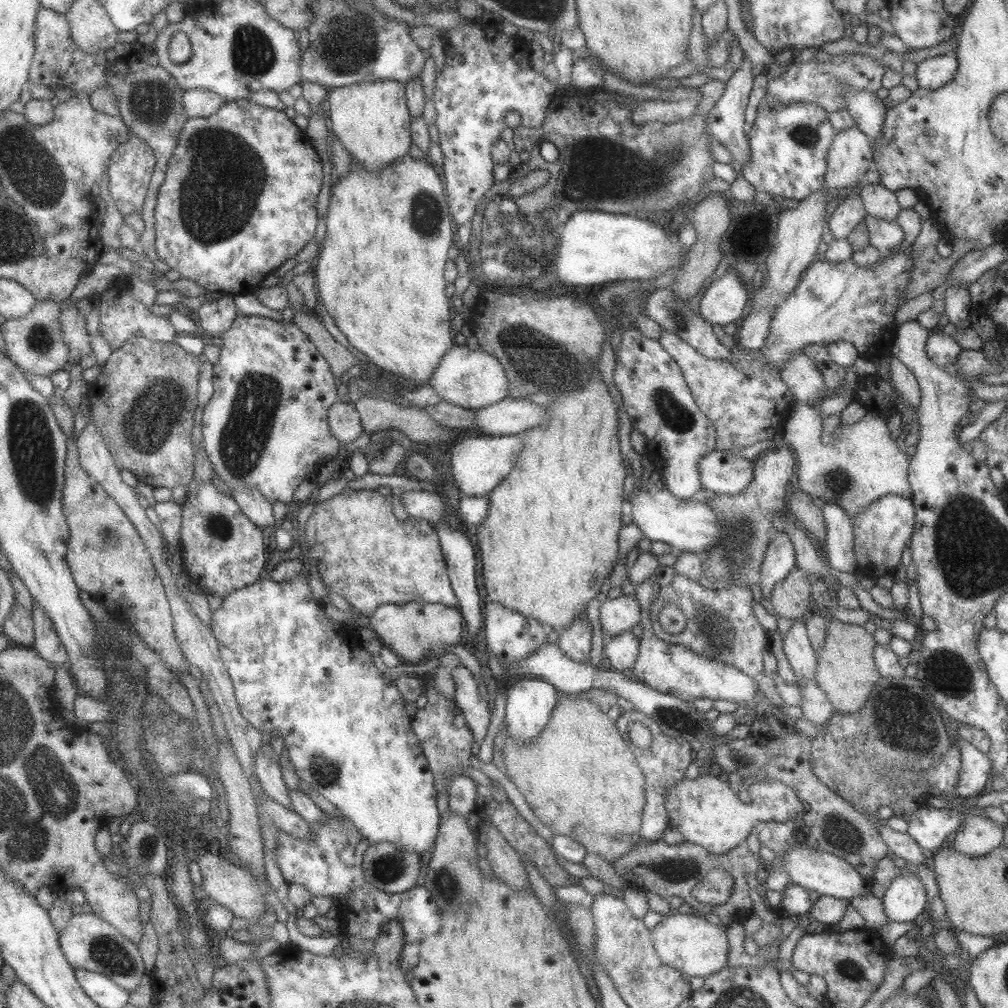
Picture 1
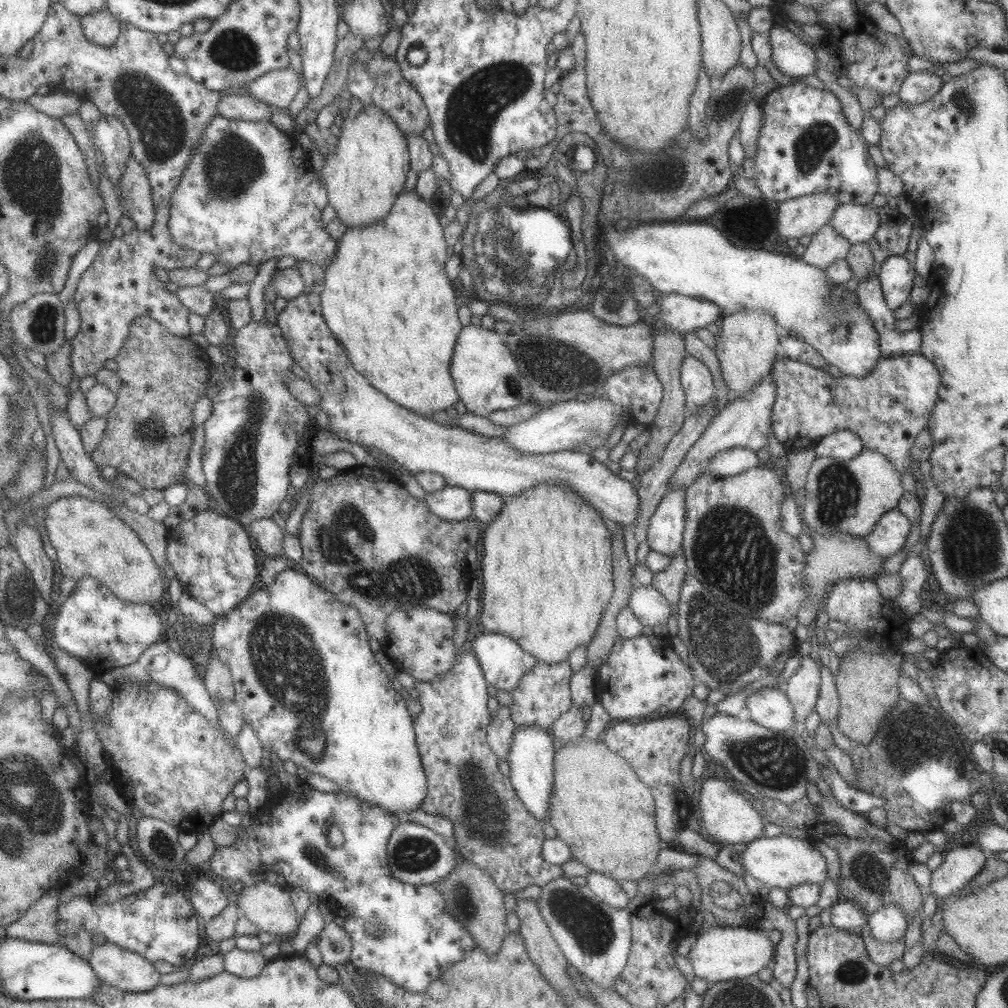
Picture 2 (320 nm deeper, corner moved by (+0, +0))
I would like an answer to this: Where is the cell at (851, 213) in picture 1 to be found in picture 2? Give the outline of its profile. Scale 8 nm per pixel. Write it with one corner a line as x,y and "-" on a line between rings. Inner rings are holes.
828,223
811,235
811,242
800,258
807,264
824,270
836,260
845,259
851,246
845,238
839,237

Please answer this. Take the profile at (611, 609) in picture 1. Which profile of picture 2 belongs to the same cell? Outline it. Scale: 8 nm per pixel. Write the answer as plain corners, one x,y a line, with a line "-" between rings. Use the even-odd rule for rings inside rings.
636,584
628,596
626,605
643,626
665,624
672,613
672,608
665,597
651,584

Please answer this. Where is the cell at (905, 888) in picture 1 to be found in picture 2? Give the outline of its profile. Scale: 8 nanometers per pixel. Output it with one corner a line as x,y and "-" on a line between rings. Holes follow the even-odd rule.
882,906
867,919
871,936
880,943
898,942
907,930
907,919
898,906

